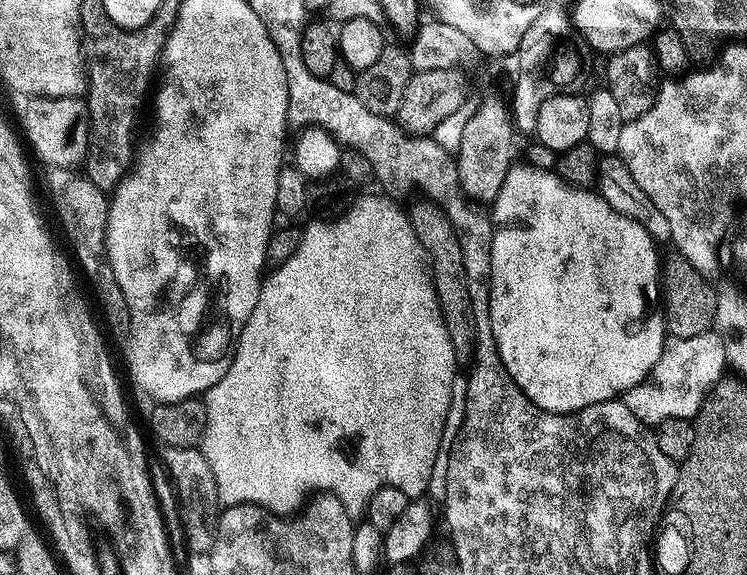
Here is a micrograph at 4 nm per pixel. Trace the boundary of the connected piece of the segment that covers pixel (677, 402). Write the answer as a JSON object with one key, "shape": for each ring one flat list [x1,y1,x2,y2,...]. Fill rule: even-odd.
{"shape":[[715,331,700,334,694,338,673,339,660,355,651,376,637,388,632,388,622,403,639,418,645,426,659,426,664,420,692,420,700,415,713,389,725,379,724,367,730,364,730,357,724,352,724,341]]}

